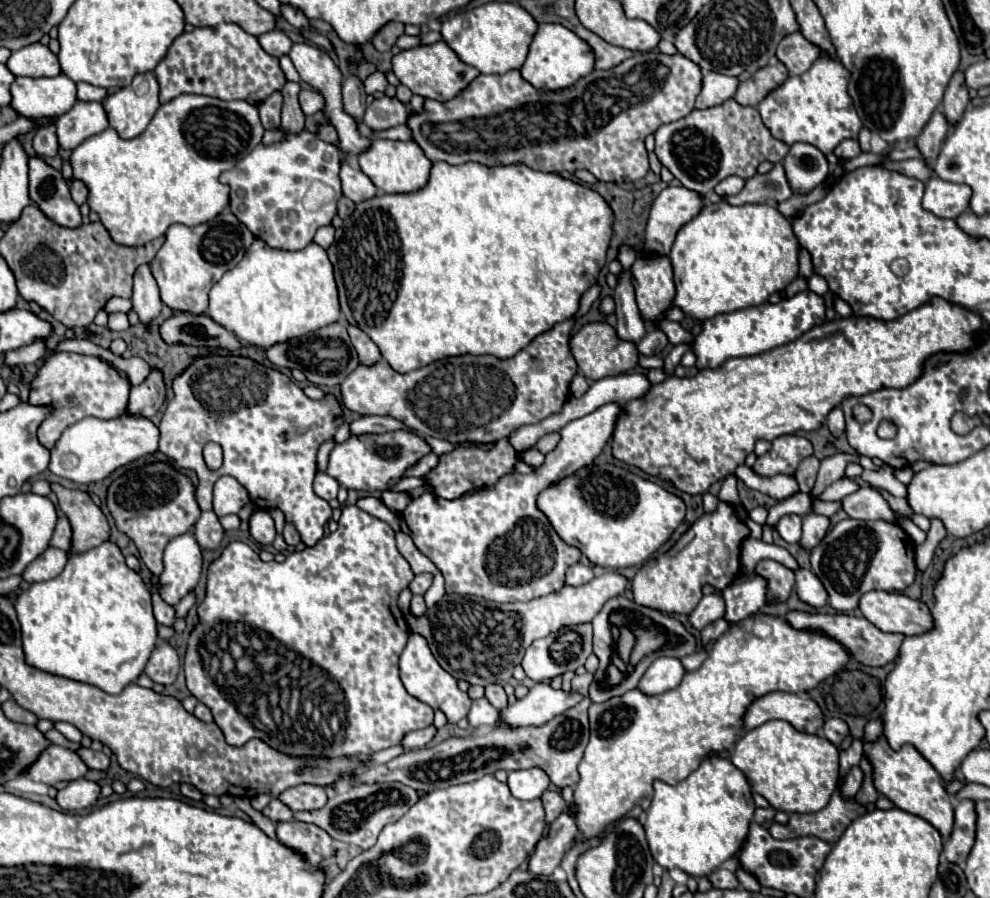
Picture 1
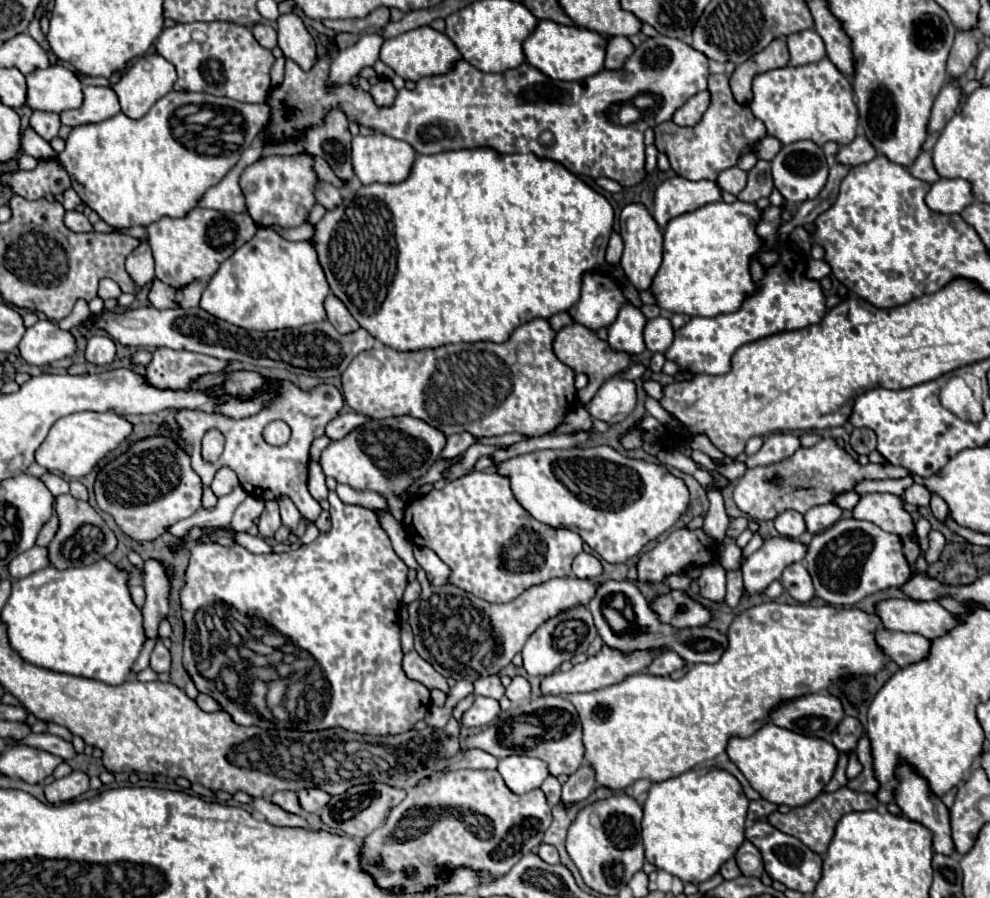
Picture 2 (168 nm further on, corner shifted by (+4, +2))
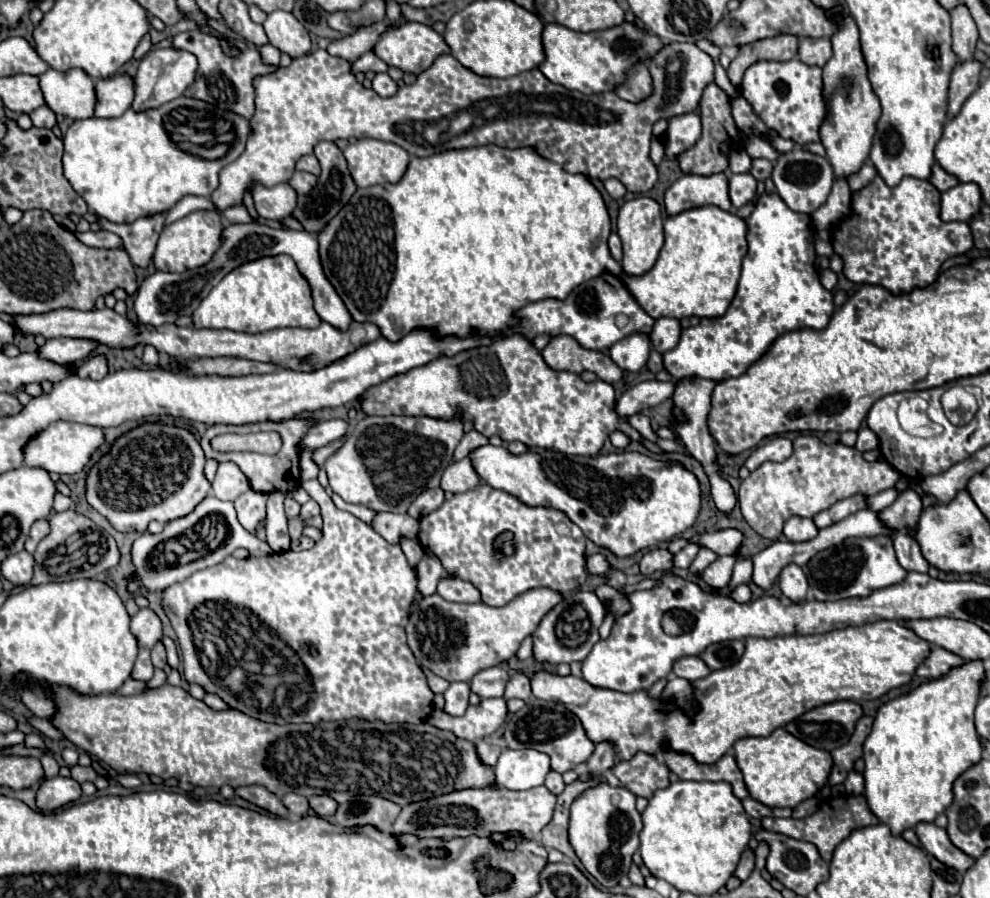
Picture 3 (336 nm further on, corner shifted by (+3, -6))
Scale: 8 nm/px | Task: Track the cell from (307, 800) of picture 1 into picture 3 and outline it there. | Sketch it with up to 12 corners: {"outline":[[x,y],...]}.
{"outline":[[312,796],[310,808],[320,816],[332,816],[338,804],[330,796]]}

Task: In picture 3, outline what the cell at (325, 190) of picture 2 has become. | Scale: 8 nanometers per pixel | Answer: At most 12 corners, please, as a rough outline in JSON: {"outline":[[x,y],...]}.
{"outline":[[294,172],[290,186],[306,196],[318,178],[308,172]]}

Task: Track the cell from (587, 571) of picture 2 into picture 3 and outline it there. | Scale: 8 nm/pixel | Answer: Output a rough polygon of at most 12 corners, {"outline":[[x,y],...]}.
{"outline":[[602,554],[590,556],[586,568],[592,576],[610,570]]}

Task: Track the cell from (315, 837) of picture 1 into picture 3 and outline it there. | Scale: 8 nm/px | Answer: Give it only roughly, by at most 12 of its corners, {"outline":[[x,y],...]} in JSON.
{"outline":[[262,786],[236,788],[236,796],[278,818],[290,818],[286,806]]}

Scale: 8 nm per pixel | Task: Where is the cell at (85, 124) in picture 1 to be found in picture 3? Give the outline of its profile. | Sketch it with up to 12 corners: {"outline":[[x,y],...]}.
{"outline":[[128,76],[98,78],[96,118],[118,118],[134,100]]}

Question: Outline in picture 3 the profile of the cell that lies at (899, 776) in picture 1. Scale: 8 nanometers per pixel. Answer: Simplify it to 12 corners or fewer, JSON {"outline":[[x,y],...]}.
{"outline":[[918,822],[922,848],[942,864],[966,872],[974,858],[958,850],[944,828]]}

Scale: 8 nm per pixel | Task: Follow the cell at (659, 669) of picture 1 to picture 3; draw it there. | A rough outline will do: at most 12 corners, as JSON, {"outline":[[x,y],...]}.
{"outline":[[698,656],[674,662],[672,672],[684,680],[700,680],[710,670]]}

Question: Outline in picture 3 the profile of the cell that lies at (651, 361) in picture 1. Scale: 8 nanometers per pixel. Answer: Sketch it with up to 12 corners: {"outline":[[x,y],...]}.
{"outline":[[524,334],[438,356],[360,396],[366,416],[596,456],[604,380],[552,370]]}

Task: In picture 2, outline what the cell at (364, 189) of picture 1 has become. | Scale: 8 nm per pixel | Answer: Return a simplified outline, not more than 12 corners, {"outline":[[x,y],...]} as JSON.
{"outline":[[313,156],[313,170],[325,182],[331,182],[339,190],[347,188],[345,182],[341,182],[329,164]]}

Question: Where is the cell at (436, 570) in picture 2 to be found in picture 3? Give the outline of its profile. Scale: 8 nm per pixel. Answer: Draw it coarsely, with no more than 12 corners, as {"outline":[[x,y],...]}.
{"outline":[[442,576],[438,594],[450,602],[480,602],[478,590]]}

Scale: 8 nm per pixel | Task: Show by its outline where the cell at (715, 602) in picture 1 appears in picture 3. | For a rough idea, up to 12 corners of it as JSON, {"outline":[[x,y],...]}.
{"outline":[[738,550],[718,556],[702,580],[722,590],[730,584]]}

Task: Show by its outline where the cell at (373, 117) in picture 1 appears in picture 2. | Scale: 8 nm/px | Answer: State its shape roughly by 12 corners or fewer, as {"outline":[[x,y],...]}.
{"outline":[[379,80],[371,96],[379,106],[391,106],[397,90],[391,82]]}

